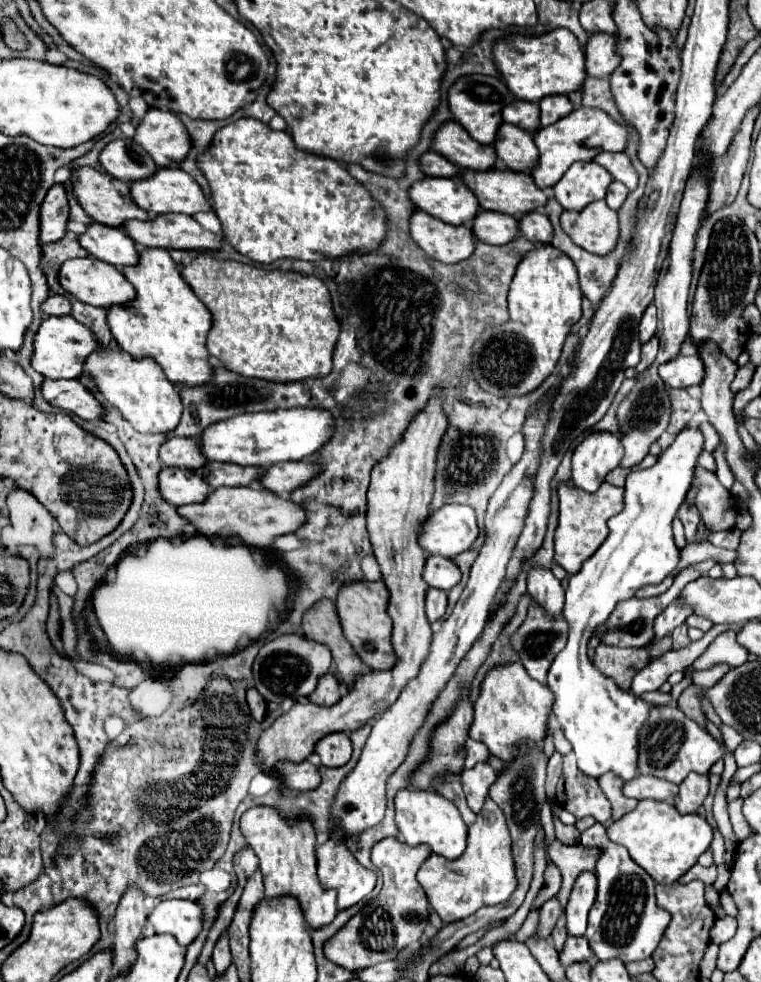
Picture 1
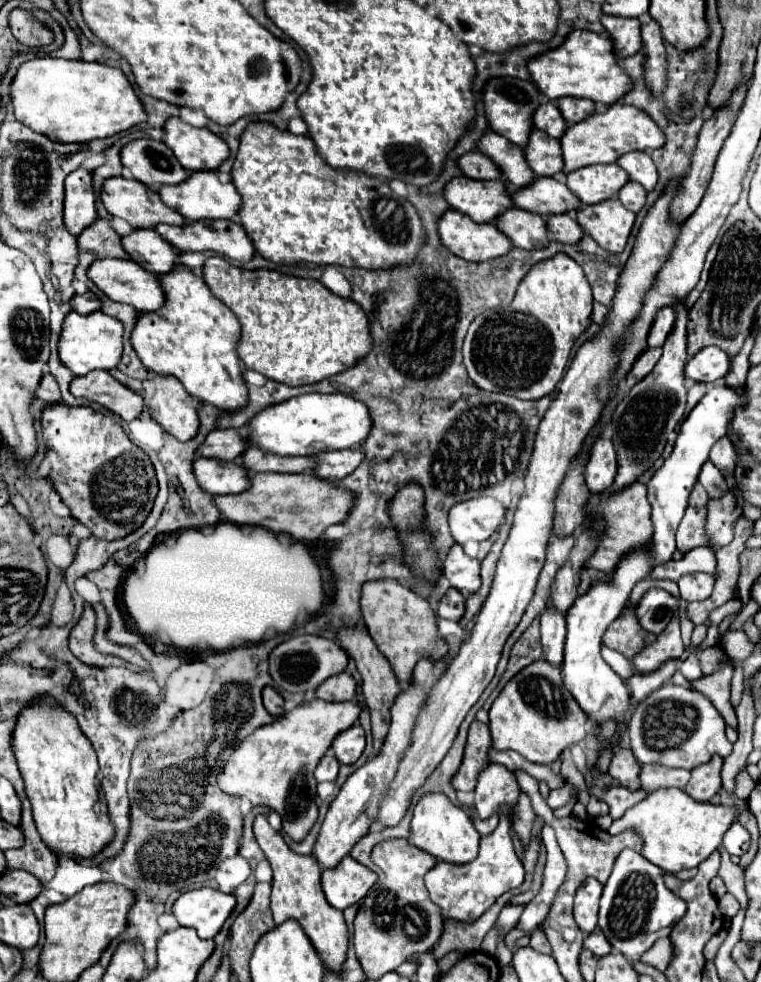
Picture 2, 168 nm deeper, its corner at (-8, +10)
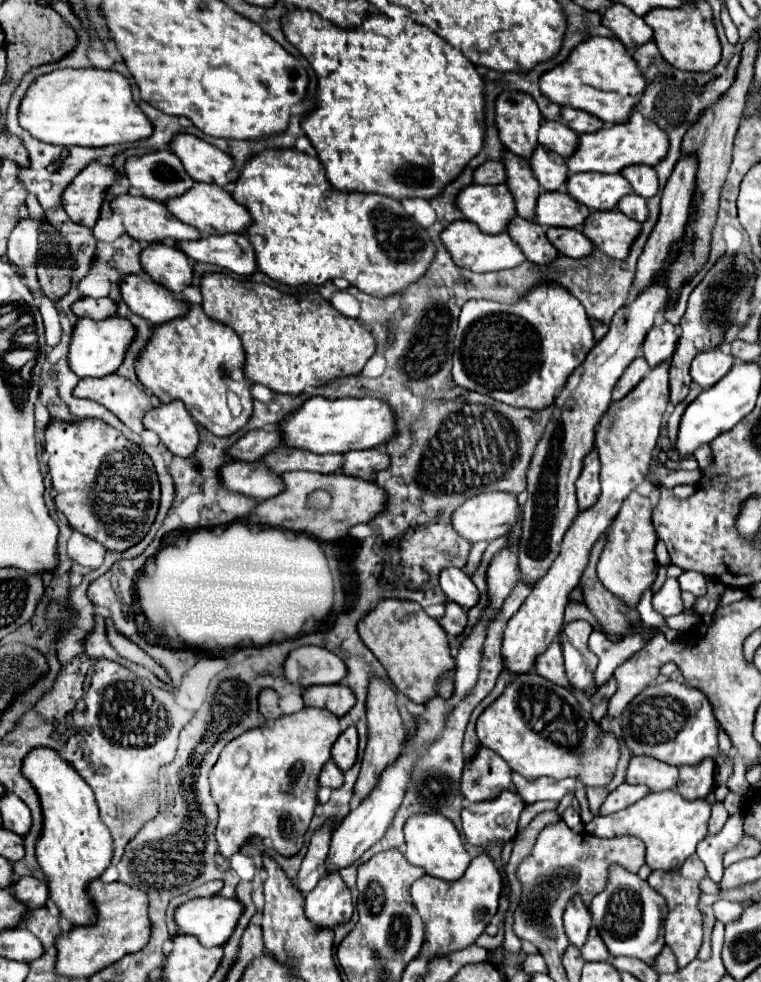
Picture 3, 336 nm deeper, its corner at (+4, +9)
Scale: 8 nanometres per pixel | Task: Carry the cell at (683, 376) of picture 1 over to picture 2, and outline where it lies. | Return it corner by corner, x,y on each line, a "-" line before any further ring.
718,347
702,349
688,361
684,369
686,377
702,383
714,383
718,379
724,379
728,371
730,371
730,357

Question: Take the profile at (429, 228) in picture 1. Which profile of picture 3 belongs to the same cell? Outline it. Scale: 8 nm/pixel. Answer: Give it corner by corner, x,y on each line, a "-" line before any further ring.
454,220
452,224
448,224
442,230
440,238
442,238
448,254
456,262
456,266
468,268
472,272
496,272
496,270
512,268
512,266
518,266
520,262
524,262
524,254
520,252
520,248
512,242
512,238
506,232
484,234
484,232
480,232
480,228
476,224
472,224
468,220

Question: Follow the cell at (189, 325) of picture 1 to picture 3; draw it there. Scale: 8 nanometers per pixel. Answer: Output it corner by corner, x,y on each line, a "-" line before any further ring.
188,302
184,316
152,328
152,336
134,362
136,376
148,392
158,396
160,402
180,398
190,416
216,436
234,434
252,414
250,382
244,380
242,368
244,350
238,334
230,326
208,318
202,306
192,302

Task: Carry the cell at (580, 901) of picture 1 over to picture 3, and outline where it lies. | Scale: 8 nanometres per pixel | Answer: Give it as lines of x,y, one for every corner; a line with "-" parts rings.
574,896
564,910
564,928
566,928
568,940
580,948
584,944
584,938
590,926
592,926
592,918
590,918
588,906
580,896

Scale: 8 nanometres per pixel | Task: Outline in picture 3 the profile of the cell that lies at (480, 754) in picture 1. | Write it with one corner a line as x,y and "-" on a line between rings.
512,770
512,782
516,786
516,792
524,798
524,802
538,802
538,800
554,800
558,802
564,794
574,792
574,780
554,780
548,776
528,780
522,774

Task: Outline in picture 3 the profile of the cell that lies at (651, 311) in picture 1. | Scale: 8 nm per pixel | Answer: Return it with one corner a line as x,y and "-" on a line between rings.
664,322
660,326
654,326
646,340
644,340
644,346
642,346
642,352
644,352
644,358
648,360
650,366
656,366
658,362
664,362
664,360
670,360
670,356
674,354
674,348
676,348
676,326
670,324
670,322

